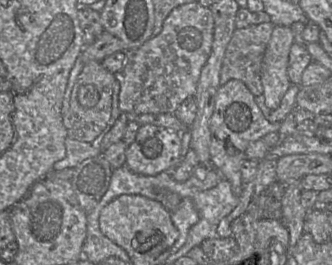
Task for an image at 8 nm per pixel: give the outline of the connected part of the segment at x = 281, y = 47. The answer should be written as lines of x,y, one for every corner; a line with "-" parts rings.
275,26
262,61
261,82
266,106
275,110
292,85
288,78
290,49
295,35
290,27

